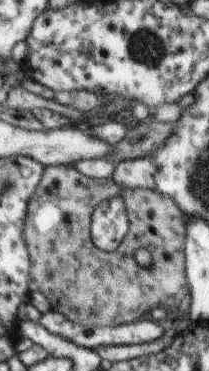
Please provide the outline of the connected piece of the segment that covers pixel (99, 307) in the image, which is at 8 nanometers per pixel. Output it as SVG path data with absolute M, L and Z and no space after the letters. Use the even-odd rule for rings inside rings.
M49 166L49 175L45 175L45 183L41 183L41 191L37 191L33 207L29 207L29 227L24 227L24 233L29 235L29 247L33 247L33 289L43 293L56 312L87 329L136 322L153 307L177 307L191 290L184 256L187 231L184 212L174 199L161 192L143 188L123 190L110 181L84 176L74 166ZM115 195L124 199L130 226L119 247L114 252L104 252L92 242L90 223L99 203ZM141 247L152 253L151 268L143 268L134 260L135 251Z

